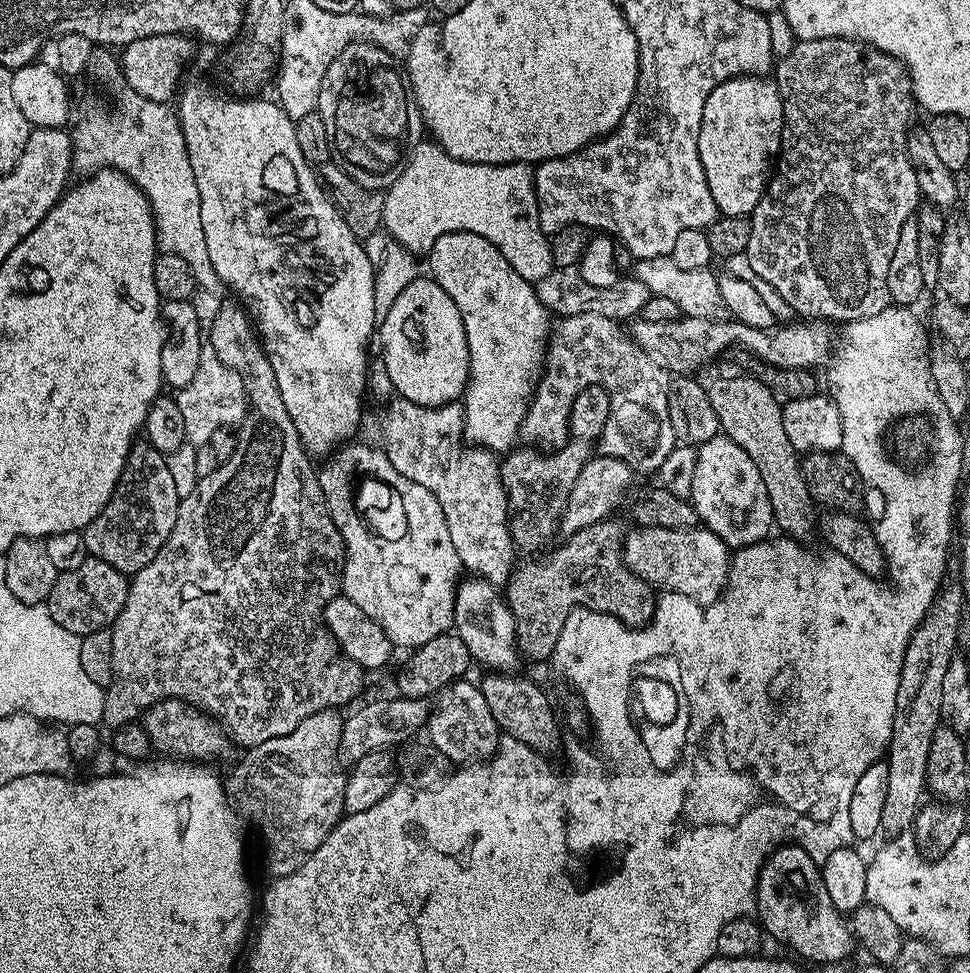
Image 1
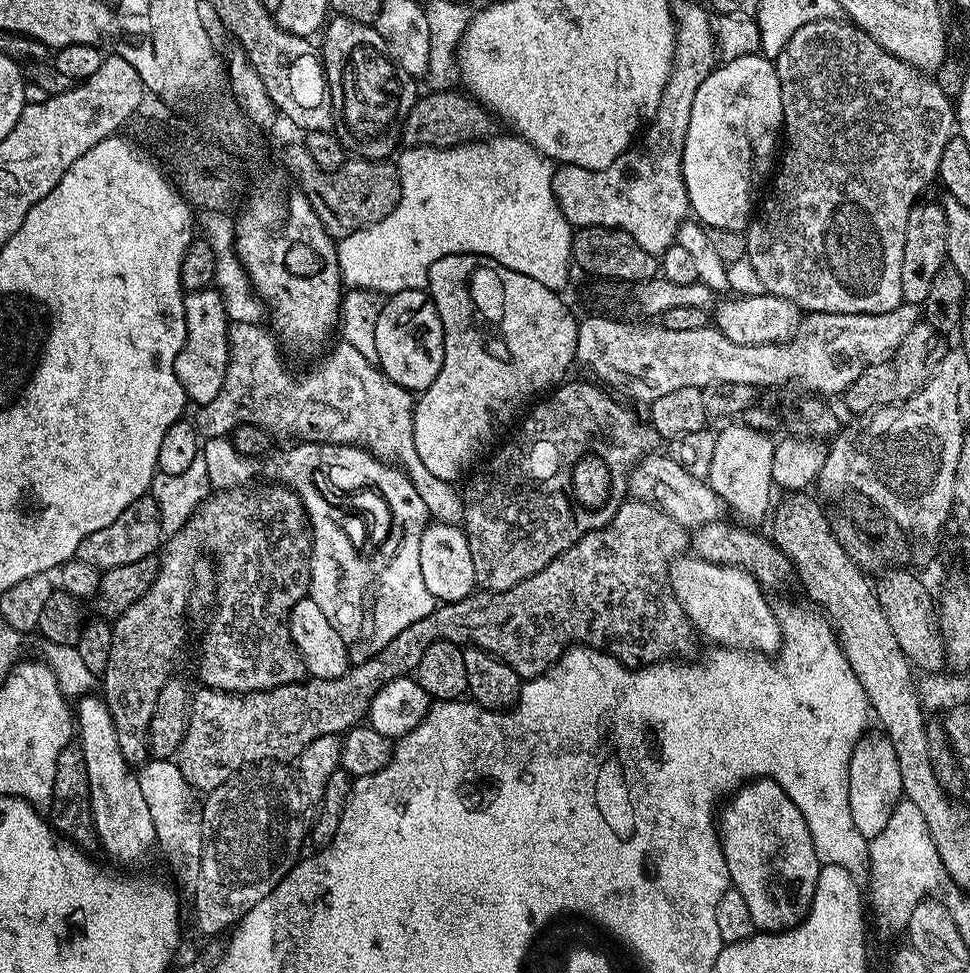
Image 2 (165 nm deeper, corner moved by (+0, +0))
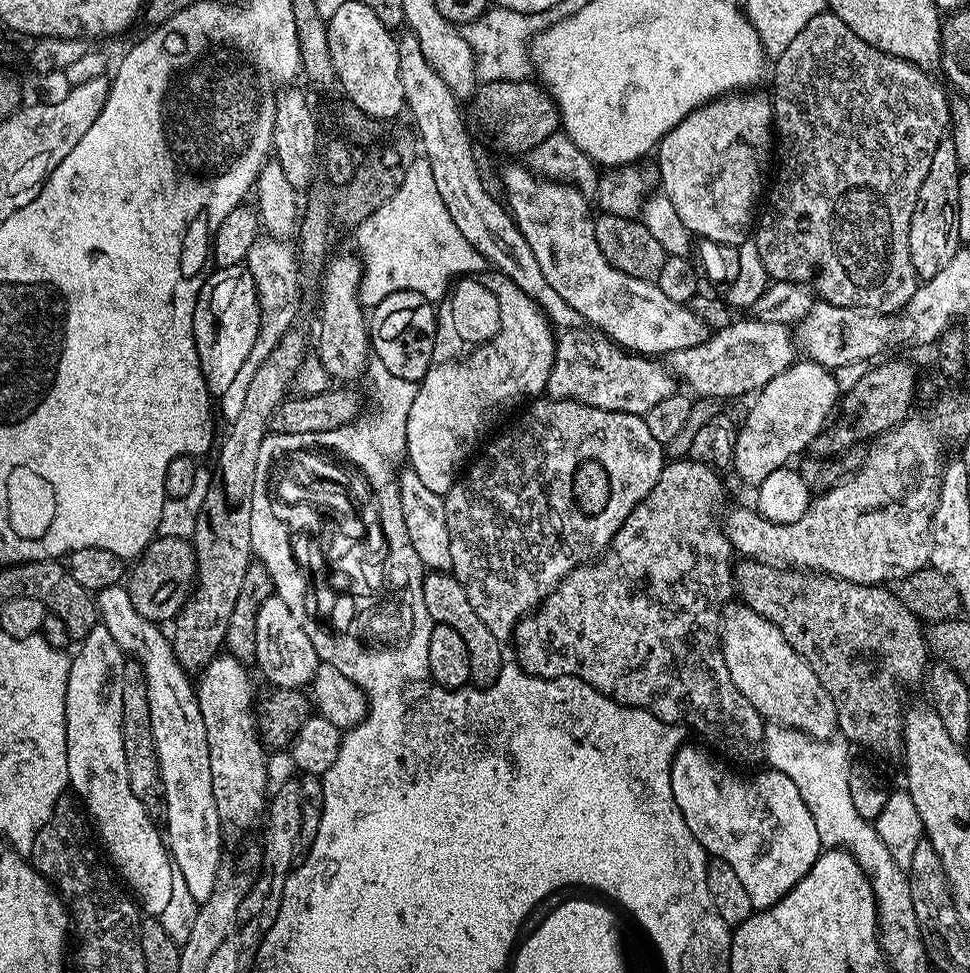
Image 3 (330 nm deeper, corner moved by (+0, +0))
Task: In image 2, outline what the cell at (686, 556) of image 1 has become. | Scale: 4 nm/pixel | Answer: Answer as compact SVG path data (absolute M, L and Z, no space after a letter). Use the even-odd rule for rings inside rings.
M685 554L676 557L668 566L668 581L670 582L686 618L697 633L712 640L713 645L722 648L739 648L753 654L779 653L782 637L780 634L780 620L776 616L776 608L768 605L765 589L744 568L735 568L729 564L715 564L706 562L701 556Z

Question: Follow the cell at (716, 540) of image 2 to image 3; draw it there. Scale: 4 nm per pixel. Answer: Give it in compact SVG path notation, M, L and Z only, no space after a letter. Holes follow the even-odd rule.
M747 558L735 565L734 588L750 610L782 630L782 638L818 674L818 682L834 702L839 735L849 745L899 757L904 743L904 695L925 679L930 653L921 619L899 601L895 591Z

